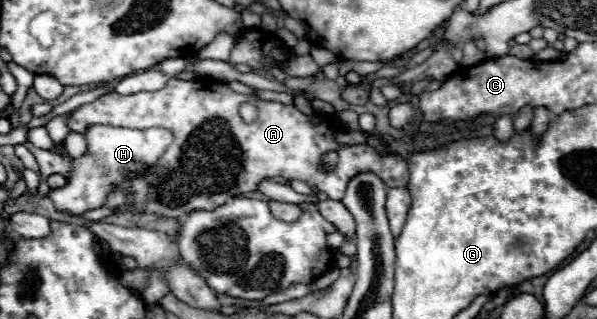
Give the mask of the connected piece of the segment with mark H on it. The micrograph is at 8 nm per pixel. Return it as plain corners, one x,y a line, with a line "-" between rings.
91,125
85,133
87,139
87,153
79,159
73,159
73,171
67,179
67,185
49,193
55,209
59,213
83,215
89,209
103,207
105,195
113,189
113,185
133,179
147,171
153,161
167,149
171,143
171,133
167,129
125,129
125,127
111,127
111,125

